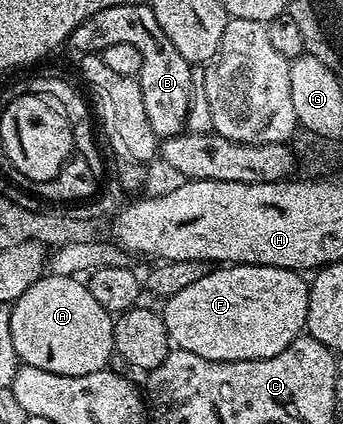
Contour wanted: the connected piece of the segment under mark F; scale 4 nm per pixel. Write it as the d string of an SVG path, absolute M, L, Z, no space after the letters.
M266 265L210 268L203 279L164 302L169 340L178 349L212 361L271 359L302 336L309 310L309 281L301 277L298 270Z

